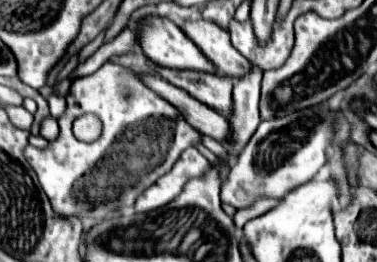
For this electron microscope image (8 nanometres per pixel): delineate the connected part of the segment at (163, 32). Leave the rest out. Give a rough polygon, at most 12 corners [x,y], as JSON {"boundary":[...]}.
{"boundary":[[146,17],[140,49],[162,67],[216,73],[166,17]]}

